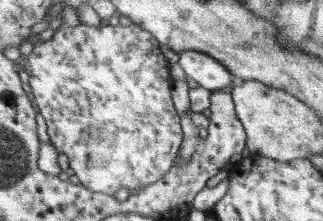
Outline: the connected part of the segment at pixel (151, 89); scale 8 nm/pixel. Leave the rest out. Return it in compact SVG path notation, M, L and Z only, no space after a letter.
M112 21L109 25L102 27L80 23L74 27L60 27L50 41L34 44L32 52L26 57L31 69L29 71L31 92L39 113L46 121L47 133L51 143L58 149L59 153L68 157L69 167L74 171L80 183L94 192L116 195L122 187L125 187L129 194L136 194L139 188L148 187L168 175L168 172L174 166L174 161L178 158L178 153L185 141L185 135L181 117L173 98L174 80L170 75L171 63L164 57L160 44L161 42L157 40L157 37L154 37L153 33L150 33L150 30L144 29L134 22L124 26Z

